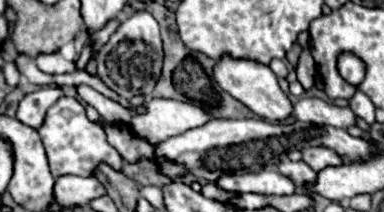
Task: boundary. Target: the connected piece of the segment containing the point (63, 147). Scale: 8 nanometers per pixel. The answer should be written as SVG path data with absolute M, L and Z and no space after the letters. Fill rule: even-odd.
M70 96L58 98L58 102L48 110L46 120L38 132L42 134L42 144L46 148L54 178L64 174L90 176L100 162L106 162L116 170L120 170L122 166L122 156L118 156L116 148L108 144L104 128L88 120L84 106L76 98L70 98ZM58 104L66 104L66 106L58 106Z

